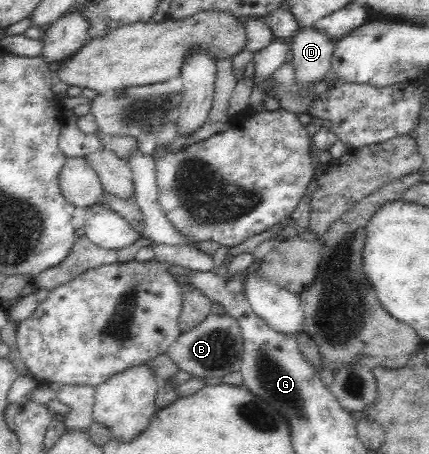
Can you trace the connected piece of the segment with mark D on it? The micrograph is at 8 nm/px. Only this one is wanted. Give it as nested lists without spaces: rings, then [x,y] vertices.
[[[314,27],[296,33],[290,46],[290,62],[294,65],[296,79],[309,83],[328,76],[336,42]]]

